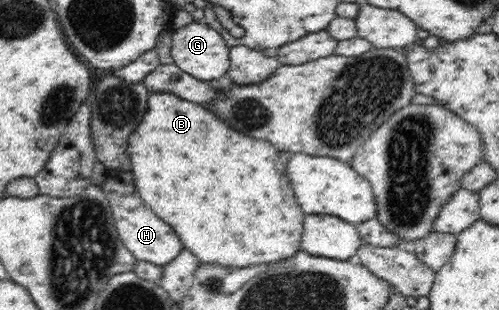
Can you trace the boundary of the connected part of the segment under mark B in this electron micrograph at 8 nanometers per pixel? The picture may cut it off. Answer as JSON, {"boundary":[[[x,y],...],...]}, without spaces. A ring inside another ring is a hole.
{"boundary":[[[160,92],[149,95],[142,121],[140,121],[140,125],[136,126],[136,131],[130,135],[129,147],[132,147],[132,149],[129,149],[129,155],[130,159],[132,159],[134,181],[136,181],[138,191],[142,193],[142,199],[144,199],[146,207],[150,207],[154,213],[158,213],[160,219],[168,221],[168,225],[176,231],[176,235],[184,243],[183,247],[190,249],[202,264],[224,265],[225,268],[248,267],[248,265],[260,265],[260,263],[288,259],[302,250],[301,237],[305,213],[296,199],[292,182],[285,173],[285,165],[280,160],[280,152],[272,143],[252,139],[252,137],[244,137],[242,133],[236,133],[234,129],[224,125],[224,121],[220,121],[206,107],[190,103],[190,101],[184,101],[184,99],[178,99],[176,95],[170,95],[170,93]]]}

